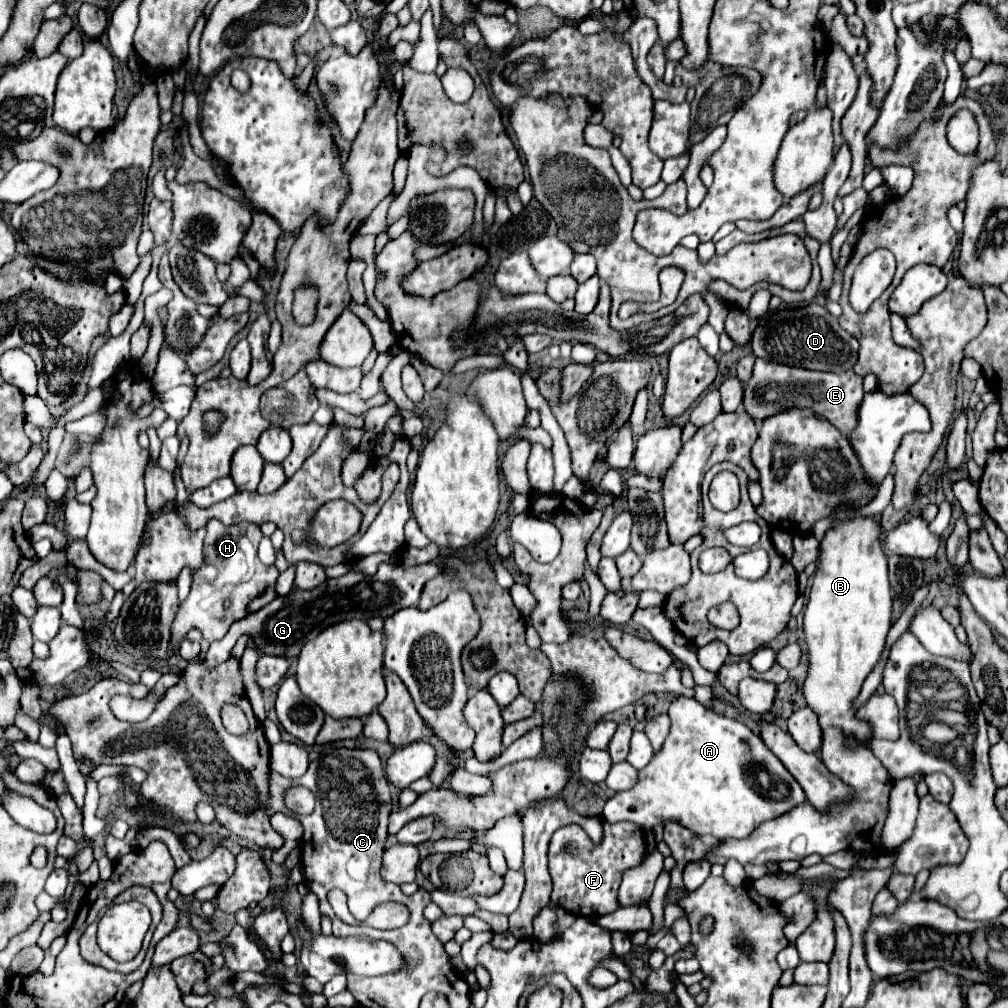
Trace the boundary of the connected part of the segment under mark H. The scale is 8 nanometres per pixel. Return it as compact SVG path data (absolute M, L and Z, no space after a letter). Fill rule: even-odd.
M216 518L208 520L204 540L204 568L196 572L192 590L182 602L172 624L172 650L190 628L198 628L206 642L214 642L228 632L232 622L244 618L248 612L256 612L256 608L262 608L276 598L274 586L278 570L276 566L264 566L258 560L260 540L262 532L258 524L240 522L226 526ZM226 600L230 600L230 608L224 608Z

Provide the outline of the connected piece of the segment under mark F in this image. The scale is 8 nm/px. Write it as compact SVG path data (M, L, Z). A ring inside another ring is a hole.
M600 818L604 836L600 844L594 844L582 826L568 824L560 828L552 840L548 850L550 860L550 876L554 882L554 904L572 912L574 916L596 918L602 914L614 912L618 904L618 886L622 882L622 874L636 864L642 864L646 852L646 836L644 830L634 822L608 822Z

